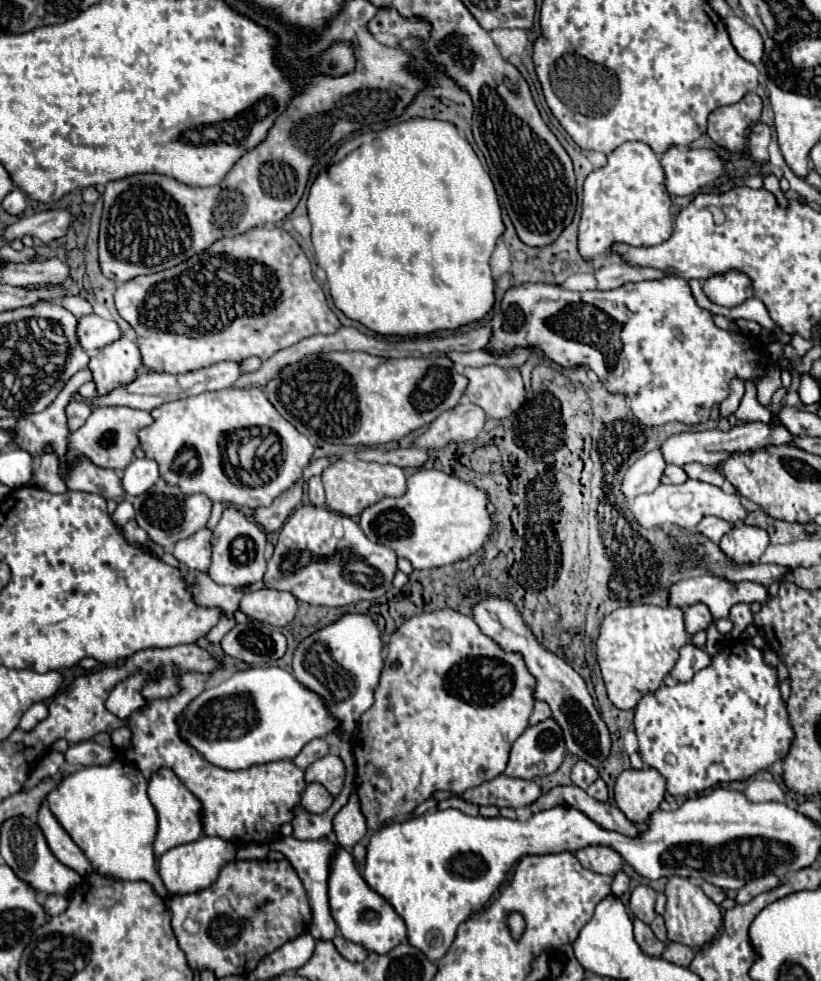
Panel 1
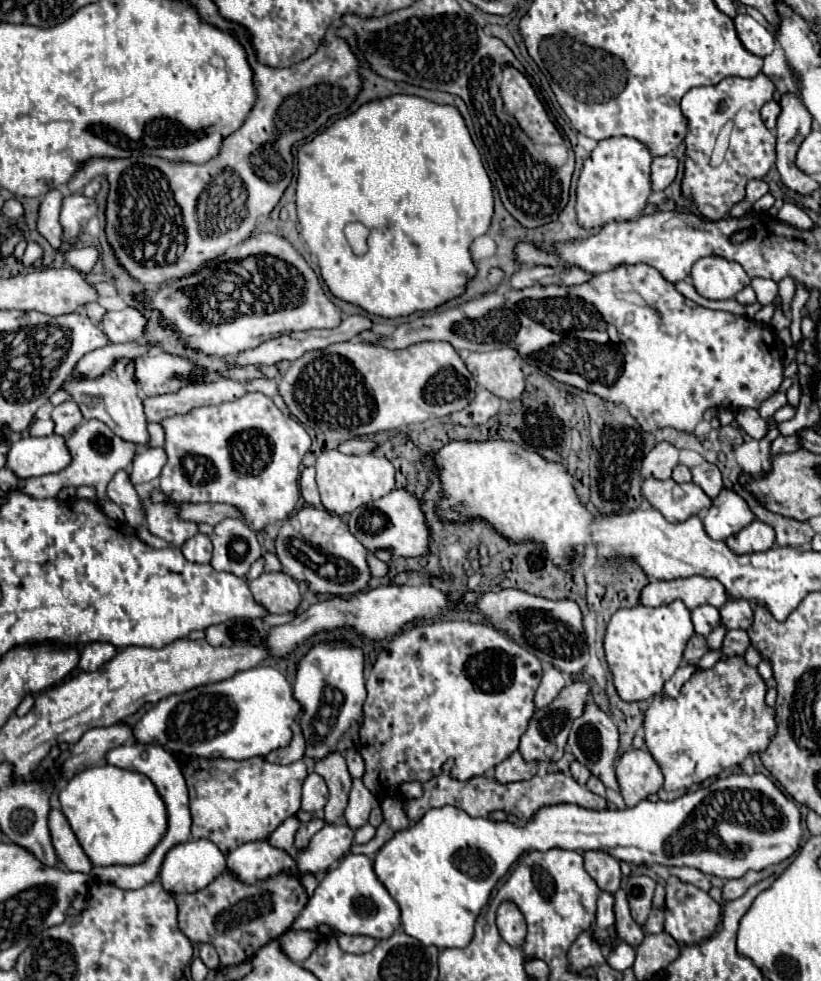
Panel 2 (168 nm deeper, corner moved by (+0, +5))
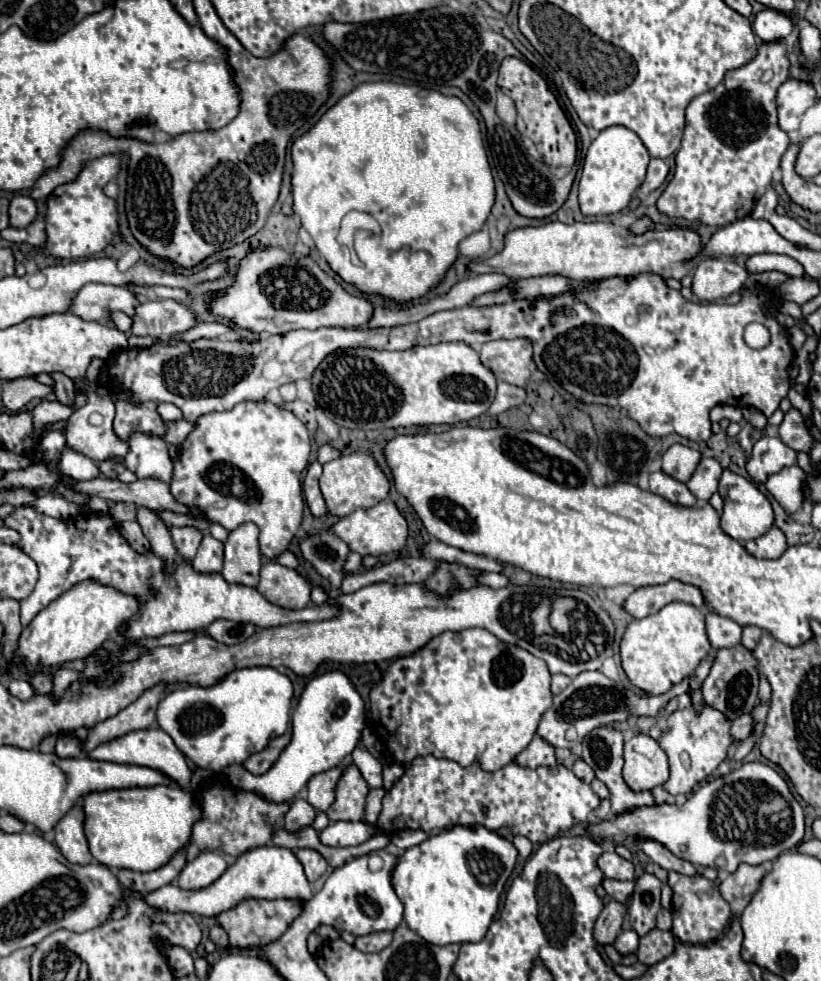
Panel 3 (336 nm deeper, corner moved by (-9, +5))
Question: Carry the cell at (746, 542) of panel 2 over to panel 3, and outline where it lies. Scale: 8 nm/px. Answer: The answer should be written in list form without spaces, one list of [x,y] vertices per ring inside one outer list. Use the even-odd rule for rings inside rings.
[[[772,525],[768,529],[768,533],[764,533],[762,537],[758,537],[754,541],[746,541],[744,547],[750,555],[754,555],[758,559],[776,559],[786,551],[788,543],[786,543],[784,533],[780,529],[776,529],[776,525]]]

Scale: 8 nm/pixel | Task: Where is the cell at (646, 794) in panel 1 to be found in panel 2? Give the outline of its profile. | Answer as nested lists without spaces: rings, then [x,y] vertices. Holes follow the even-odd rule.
[[[629,749],[623,753],[615,763],[615,771],[627,807],[637,805],[663,787],[663,773],[647,749]]]

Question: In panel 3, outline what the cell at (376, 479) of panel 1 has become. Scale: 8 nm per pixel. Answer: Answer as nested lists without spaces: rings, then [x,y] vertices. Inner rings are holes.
[[[350,453],[342,455],[334,461],[324,463],[324,473],[320,477],[320,489],[326,499],[326,507],[336,517],[346,517],[356,509],[372,507],[384,501],[390,493],[390,479],[386,473],[376,465],[376,459],[368,453]]]

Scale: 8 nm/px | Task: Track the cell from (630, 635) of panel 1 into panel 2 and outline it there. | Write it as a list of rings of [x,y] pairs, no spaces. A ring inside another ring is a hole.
[[[673,601],[661,607],[637,605],[619,609],[605,633],[605,655],[613,673],[613,683],[623,701],[651,699],[663,691],[663,683],[673,677],[681,665],[687,641],[695,635],[689,609],[683,601]]]

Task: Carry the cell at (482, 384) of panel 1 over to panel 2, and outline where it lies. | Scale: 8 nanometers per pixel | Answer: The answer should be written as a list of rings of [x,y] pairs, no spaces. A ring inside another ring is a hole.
[[[495,349],[487,353],[471,353],[465,361],[477,385],[495,393],[505,401],[517,399],[525,389],[521,357],[515,349]]]

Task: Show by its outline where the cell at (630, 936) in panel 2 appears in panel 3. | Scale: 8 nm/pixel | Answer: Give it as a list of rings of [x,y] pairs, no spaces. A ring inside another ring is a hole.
[[[604,879],[602,885],[604,885],[606,893],[618,903],[626,903],[628,897],[632,895],[632,889],[634,889],[634,881],[608,881],[608,879]]]

